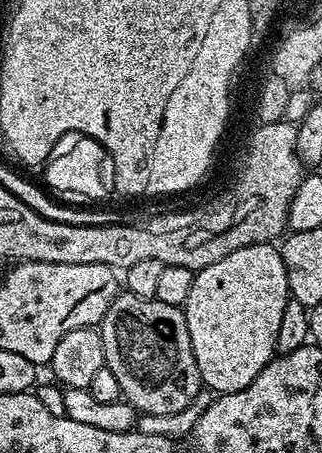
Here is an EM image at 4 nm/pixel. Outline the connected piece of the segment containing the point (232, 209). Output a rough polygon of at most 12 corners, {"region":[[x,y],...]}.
{"region":[[260,123],[219,201],[35,234],[30,260],[196,272],[286,231],[297,124]]}

